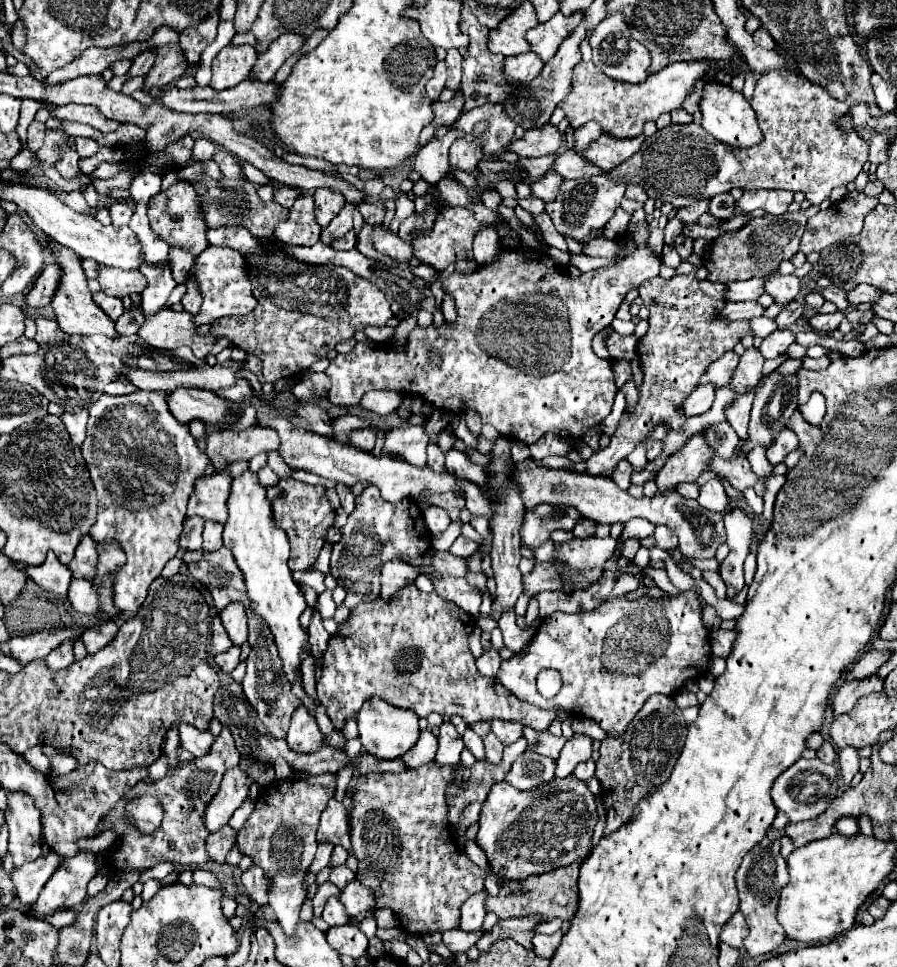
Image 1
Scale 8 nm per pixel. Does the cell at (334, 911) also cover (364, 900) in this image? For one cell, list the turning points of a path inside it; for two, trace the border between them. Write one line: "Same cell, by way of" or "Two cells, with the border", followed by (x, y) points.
Two cells, with the border (339, 898), (339, 901), (345, 906), (345, 909), (347, 910), (347, 915), (350, 918)

